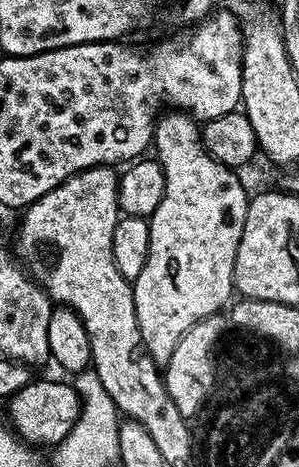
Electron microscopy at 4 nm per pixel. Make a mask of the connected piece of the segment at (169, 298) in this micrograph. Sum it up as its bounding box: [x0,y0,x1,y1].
[133,111,249,367]

